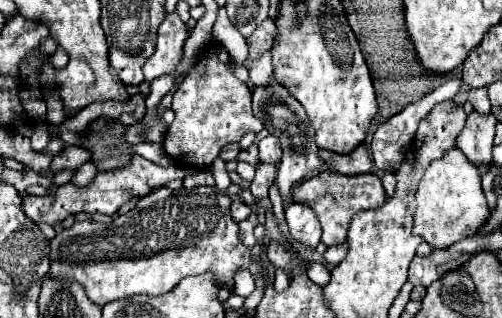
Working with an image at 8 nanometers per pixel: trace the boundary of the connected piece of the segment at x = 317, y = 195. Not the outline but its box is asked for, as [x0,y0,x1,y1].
[291,171,387,247]

